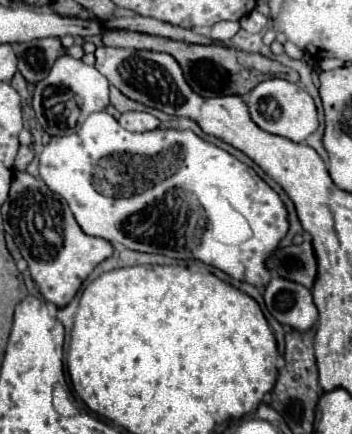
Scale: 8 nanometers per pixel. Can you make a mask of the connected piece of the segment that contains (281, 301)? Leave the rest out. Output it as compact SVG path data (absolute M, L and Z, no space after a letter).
M274 276L264 292L266 308L280 322L296 330L310 330L318 318L312 292L298 282Z

